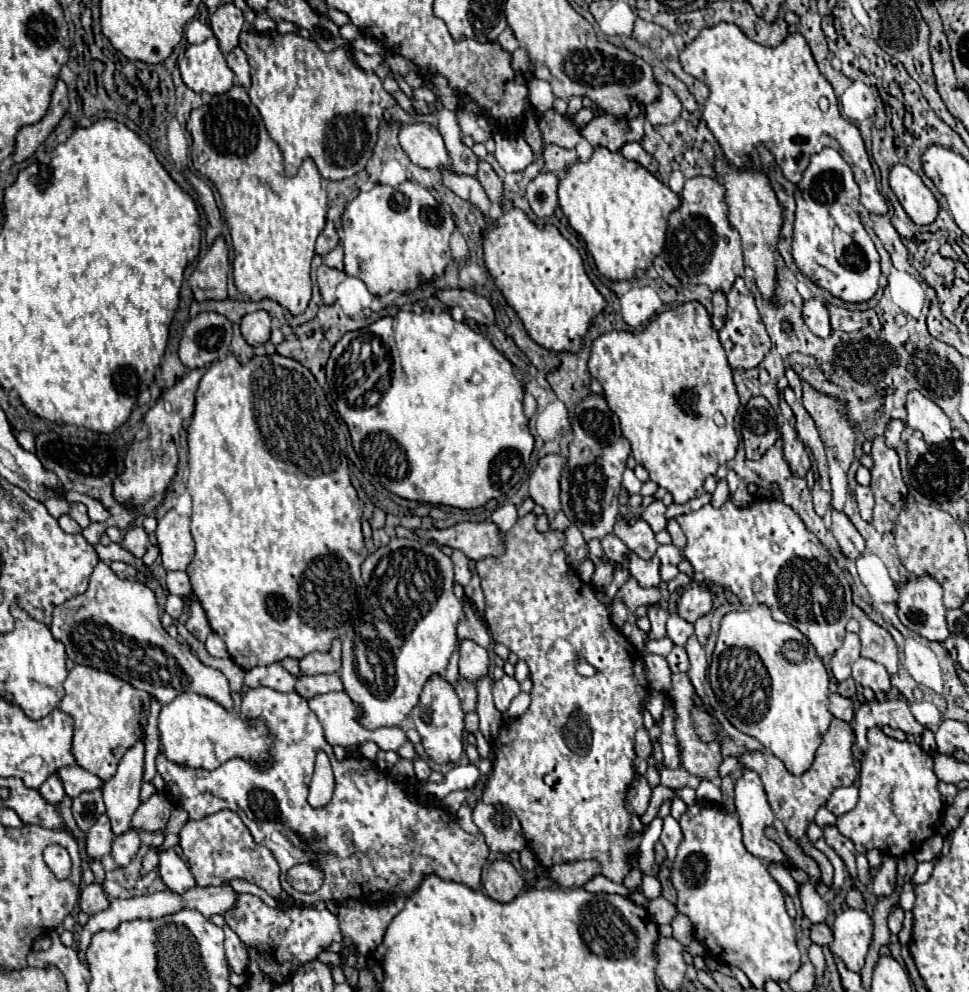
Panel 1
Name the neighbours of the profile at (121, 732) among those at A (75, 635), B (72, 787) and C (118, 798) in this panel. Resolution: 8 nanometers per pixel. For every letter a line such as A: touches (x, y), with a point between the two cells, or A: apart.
A: touches (116, 677)
B: touches (90, 772)
C: touches (121, 757)

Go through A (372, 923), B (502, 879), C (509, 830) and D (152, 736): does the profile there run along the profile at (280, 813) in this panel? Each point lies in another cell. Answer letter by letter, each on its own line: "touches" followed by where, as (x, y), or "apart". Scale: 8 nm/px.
A: touches (349, 898)
B: touches (483, 873)
C: touches (486, 842)
D: touches (155, 762)

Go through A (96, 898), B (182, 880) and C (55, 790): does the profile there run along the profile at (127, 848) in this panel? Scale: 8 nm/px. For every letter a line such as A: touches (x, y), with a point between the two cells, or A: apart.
A: apart
B: apart
C: apart

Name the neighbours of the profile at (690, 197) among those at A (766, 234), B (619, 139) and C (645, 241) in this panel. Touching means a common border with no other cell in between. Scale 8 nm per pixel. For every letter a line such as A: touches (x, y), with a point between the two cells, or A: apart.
A: touches (730, 223)
B: apart
C: touches (667, 224)

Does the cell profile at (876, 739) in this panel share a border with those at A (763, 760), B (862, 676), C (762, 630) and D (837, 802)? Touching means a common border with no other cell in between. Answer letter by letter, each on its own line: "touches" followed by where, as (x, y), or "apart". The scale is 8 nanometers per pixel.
A: touches (858, 772)
B: apart
C: apart
D: touches (856, 802)

